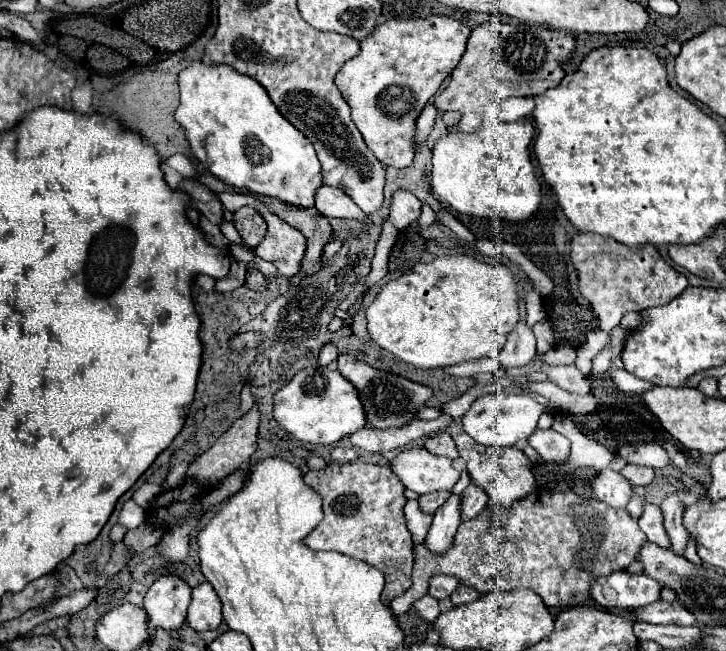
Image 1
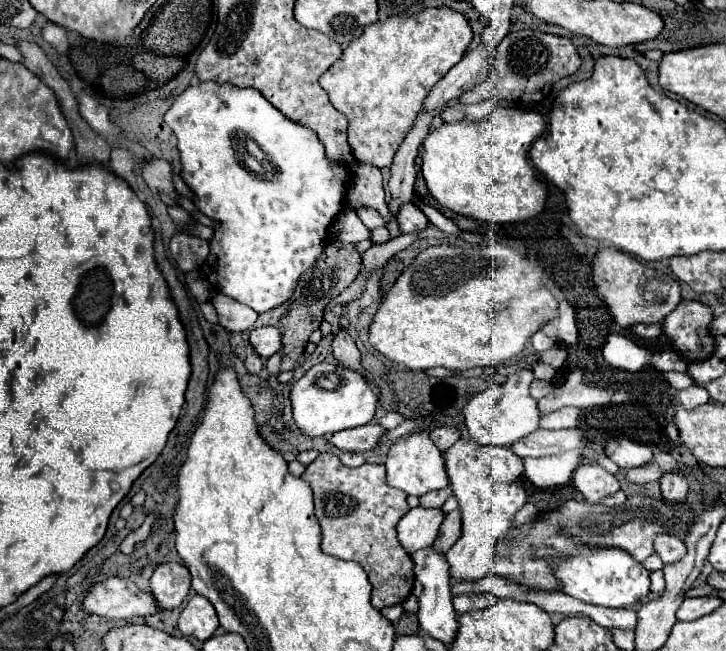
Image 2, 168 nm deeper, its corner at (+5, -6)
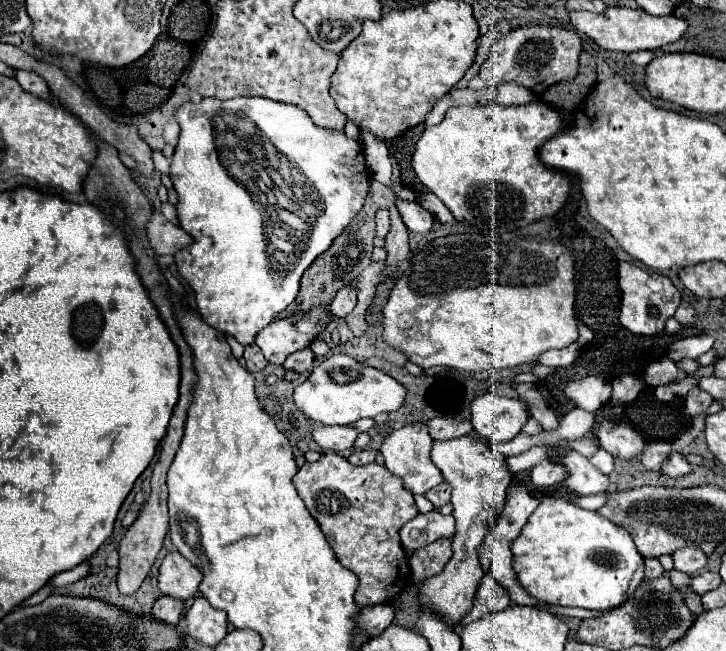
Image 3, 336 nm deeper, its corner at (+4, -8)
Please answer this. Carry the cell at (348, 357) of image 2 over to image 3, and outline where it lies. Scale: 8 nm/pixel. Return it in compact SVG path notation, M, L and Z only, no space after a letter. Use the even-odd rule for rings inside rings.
M343 288L341 294L337 294L335 300L331 302L329 310L331 310L335 316L345 318L345 316L349 316L349 314L353 312L355 304L357 304L357 292L355 292L353 288Z

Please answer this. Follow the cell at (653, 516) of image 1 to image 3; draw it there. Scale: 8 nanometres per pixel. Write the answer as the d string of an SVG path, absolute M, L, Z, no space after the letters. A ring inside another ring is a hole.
M679 548L677 552L671 554L671 558L675 564L675 570L685 572L685 574L699 572L707 562L707 556L697 548Z

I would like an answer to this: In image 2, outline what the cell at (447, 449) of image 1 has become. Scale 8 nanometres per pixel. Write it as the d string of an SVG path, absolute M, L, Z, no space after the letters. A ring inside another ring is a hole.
M436 426L430 432L430 438L438 446L440 452L446 452L460 438L460 430L458 428L452 428L452 426Z

